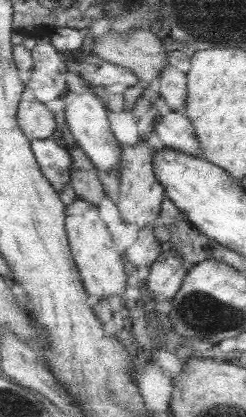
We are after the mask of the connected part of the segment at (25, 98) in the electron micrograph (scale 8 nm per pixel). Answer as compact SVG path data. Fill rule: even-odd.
M24 88L18 99L16 122L29 141L49 138L56 124L51 110L39 103L27 88Z

